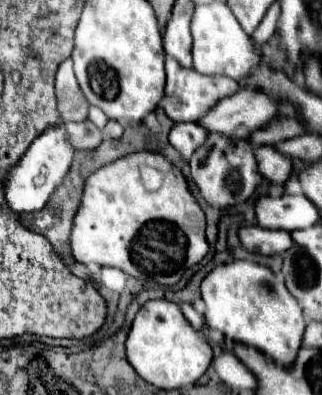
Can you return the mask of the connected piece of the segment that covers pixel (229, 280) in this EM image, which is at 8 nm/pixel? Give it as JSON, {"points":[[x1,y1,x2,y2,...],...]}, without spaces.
{"points":[[233,260,229,264,221,264,221,266,213,268,203,278,201,294,205,300,207,324,211,328,217,328,219,332,223,332,225,338,253,346,253,348,261,350,263,354,267,354,269,358,273,358,275,362,281,362,281,364,291,364,295,360,295,354,301,346,301,336,305,330,303,312,301,312,301,306,295,300,295,296,287,290,287,286,283,282,277,280,277,276,271,272,271,268,257,264,257,262,249,262,249,260]]}

